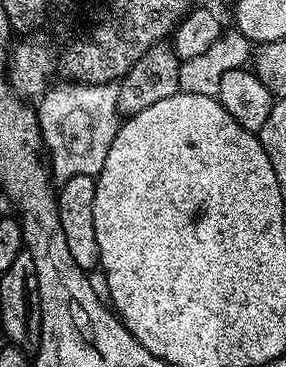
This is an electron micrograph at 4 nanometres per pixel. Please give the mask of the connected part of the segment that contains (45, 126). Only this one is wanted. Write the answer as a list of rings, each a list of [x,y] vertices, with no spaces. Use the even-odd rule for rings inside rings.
[[[65,81],[62,85],[51,85],[36,102],[36,113],[40,132],[47,147],[55,146],[58,155],[52,161],[52,174],[59,183],[67,182],[72,176],[96,176],[104,168],[104,156],[112,148],[112,140],[120,125],[118,87],[113,82],[88,84],[87,82]]]

